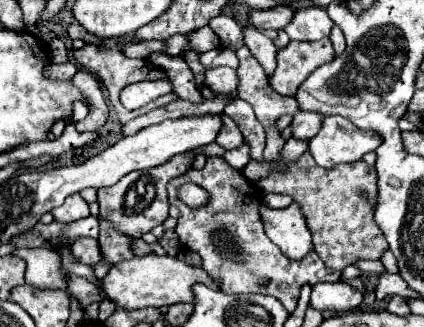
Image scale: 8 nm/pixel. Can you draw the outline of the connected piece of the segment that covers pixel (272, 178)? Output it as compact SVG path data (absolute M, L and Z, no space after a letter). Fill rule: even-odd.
M310 151L302 153L300 159L286 163L286 171L268 173L256 185L262 194L290 195L302 209L308 229L312 231L312 243L326 267L342 271L354 265L358 259L380 259L388 249L382 231L374 223L374 209L378 203L376 169L364 161L324 169L318 167Z

